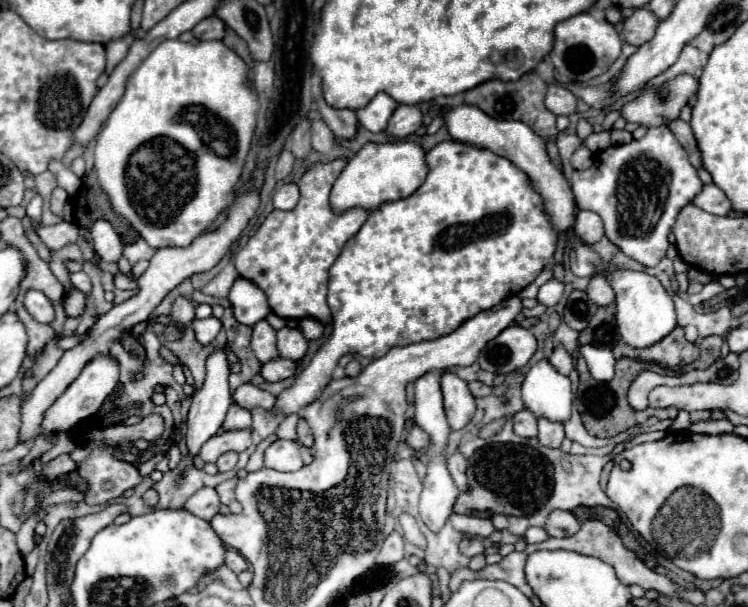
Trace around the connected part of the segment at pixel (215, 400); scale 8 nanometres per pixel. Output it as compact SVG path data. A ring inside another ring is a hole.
M224 348L214 350L208 358L206 358L206 380L202 384L202 388L198 392L194 392L192 396L192 406L190 406L190 414L188 414L188 432L186 432L186 442L188 442L188 450L190 456L196 456L200 452L200 446L214 434L218 434L228 408L232 406L232 394L228 390L228 360L226 360L226 352Z

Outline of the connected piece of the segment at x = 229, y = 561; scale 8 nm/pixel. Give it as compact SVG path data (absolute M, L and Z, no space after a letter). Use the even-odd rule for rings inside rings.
M234 548L226 550L226 566L230 566L230 570L236 572L236 574L240 574L240 572L250 568L250 564L244 560L244 556L240 552L236 552Z

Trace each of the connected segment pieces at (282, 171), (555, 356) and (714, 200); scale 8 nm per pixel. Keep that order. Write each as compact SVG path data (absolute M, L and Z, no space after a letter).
M282 150L282 154L278 156L278 162L276 162L276 180L284 180L290 172L292 172L292 166L294 166L294 156L290 150Z
M558 344L556 348L554 348L554 352L552 352L552 356L550 356L550 362L560 370L560 372L564 372L566 376L572 372L572 368L574 368L574 362L572 362L572 356L570 356L570 352L562 346L562 344Z
M704 184L700 194L696 194L696 198L692 200L692 204L696 204L698 208L710 214L718 214L718 216L726 216L732 210L730 200L716 184Z

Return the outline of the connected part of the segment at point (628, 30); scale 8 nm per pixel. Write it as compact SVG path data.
M638 8L638 10L634 10L634 14L632 14L630 18L626 18L626 20L622 22L620 36L622 36L622 40L626 40L628 44L642 46L642 44L646 44L648 40L654 38L658 22L660 22L660 20L658 20L648 8Z

